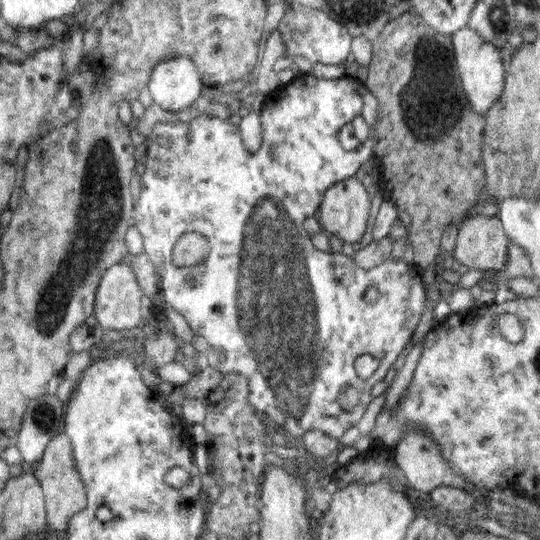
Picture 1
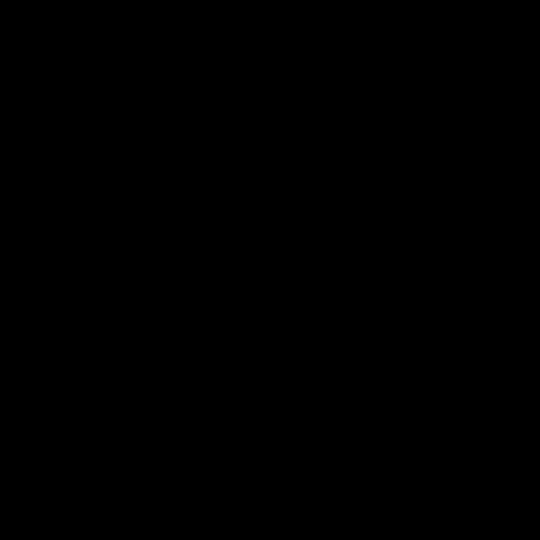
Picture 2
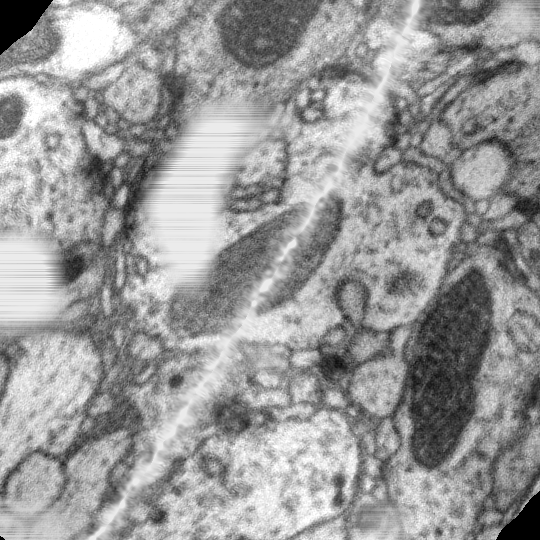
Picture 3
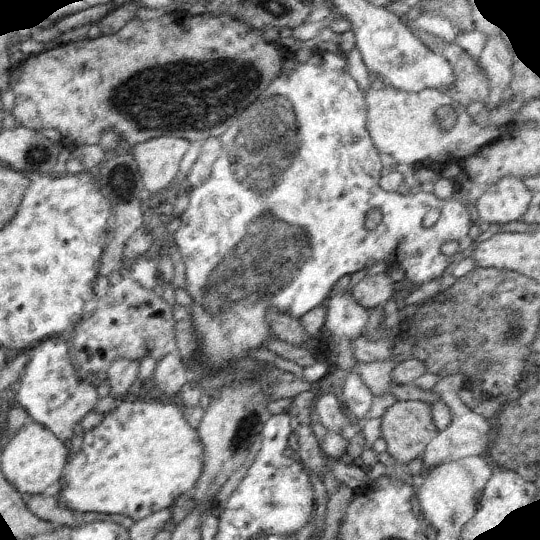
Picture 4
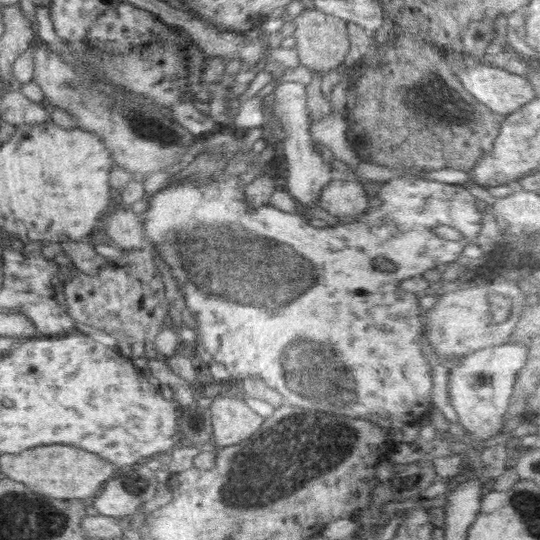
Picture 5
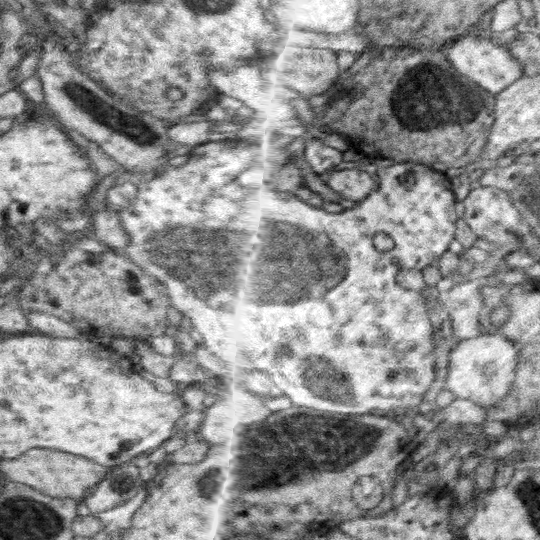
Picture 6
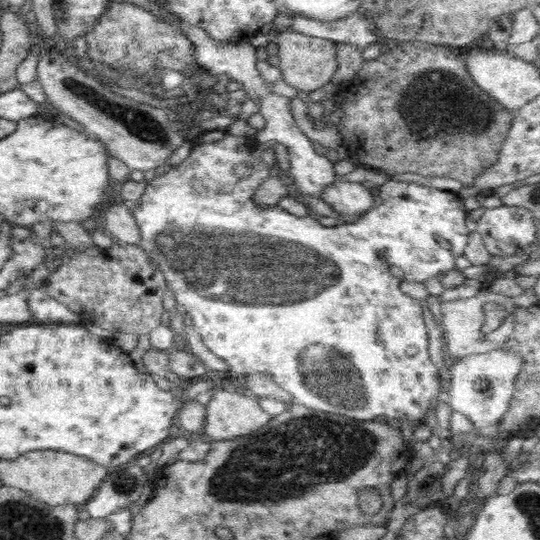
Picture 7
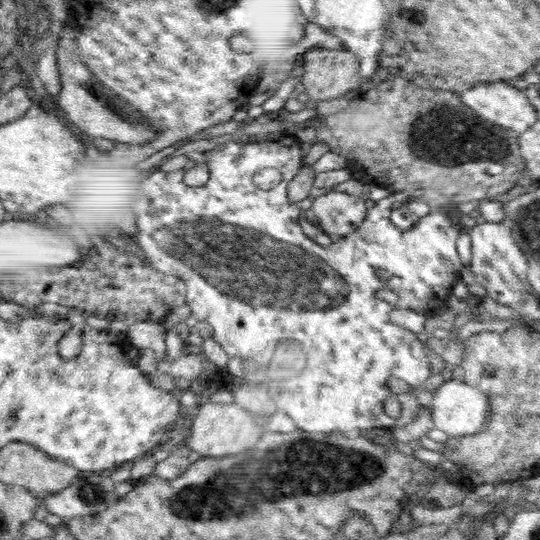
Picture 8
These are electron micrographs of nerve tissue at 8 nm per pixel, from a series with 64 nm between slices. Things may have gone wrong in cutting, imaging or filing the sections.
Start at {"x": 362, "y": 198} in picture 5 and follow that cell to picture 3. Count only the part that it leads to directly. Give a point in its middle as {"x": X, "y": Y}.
{"x": 260, "y": 163}

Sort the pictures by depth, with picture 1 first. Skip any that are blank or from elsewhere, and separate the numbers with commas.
1, 8, 3, 6, 7, 5, 4

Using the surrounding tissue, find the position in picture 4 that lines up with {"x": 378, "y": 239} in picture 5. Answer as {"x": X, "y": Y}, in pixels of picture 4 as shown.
{"x": 381, "y": 241}

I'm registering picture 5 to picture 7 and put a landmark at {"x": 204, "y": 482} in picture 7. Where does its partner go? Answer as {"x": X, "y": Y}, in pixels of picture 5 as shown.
{"x": 214, "y": 489}

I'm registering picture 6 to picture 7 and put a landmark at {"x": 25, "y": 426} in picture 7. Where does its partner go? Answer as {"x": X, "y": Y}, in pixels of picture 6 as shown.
{"x": 26, "y": 426}

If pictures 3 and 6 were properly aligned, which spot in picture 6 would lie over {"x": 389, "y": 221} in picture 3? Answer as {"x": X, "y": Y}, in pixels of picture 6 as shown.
{"x": 361, "y": 331}

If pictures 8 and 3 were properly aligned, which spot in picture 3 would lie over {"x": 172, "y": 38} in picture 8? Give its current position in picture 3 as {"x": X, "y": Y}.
{"x": 15, "y": 178}

